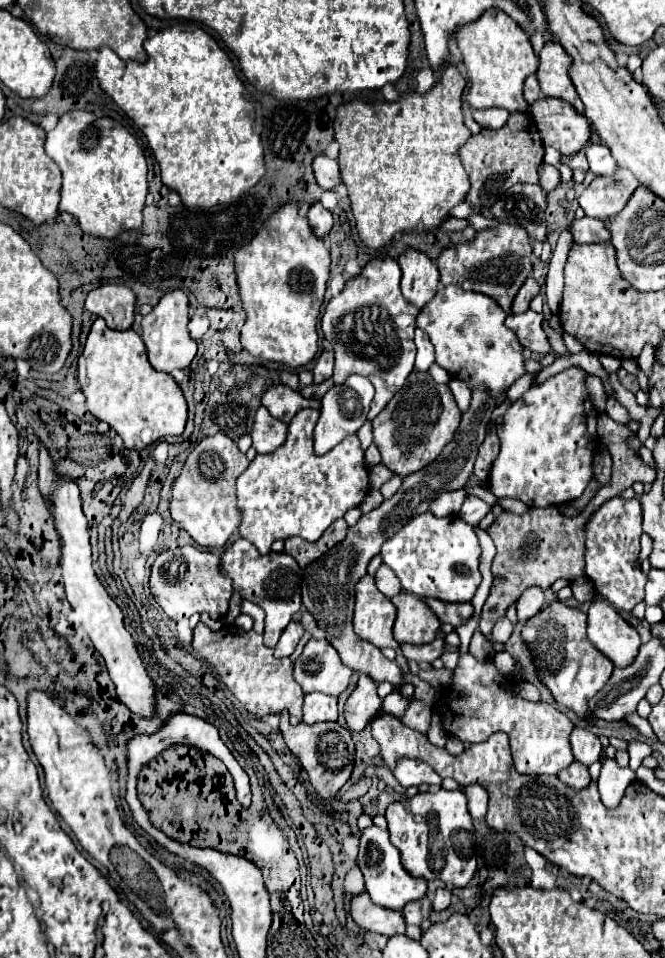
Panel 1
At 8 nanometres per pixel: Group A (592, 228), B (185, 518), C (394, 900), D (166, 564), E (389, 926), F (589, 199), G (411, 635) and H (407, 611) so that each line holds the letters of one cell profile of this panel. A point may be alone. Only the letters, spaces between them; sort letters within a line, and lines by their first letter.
A
B
C
D
E
F
G H

